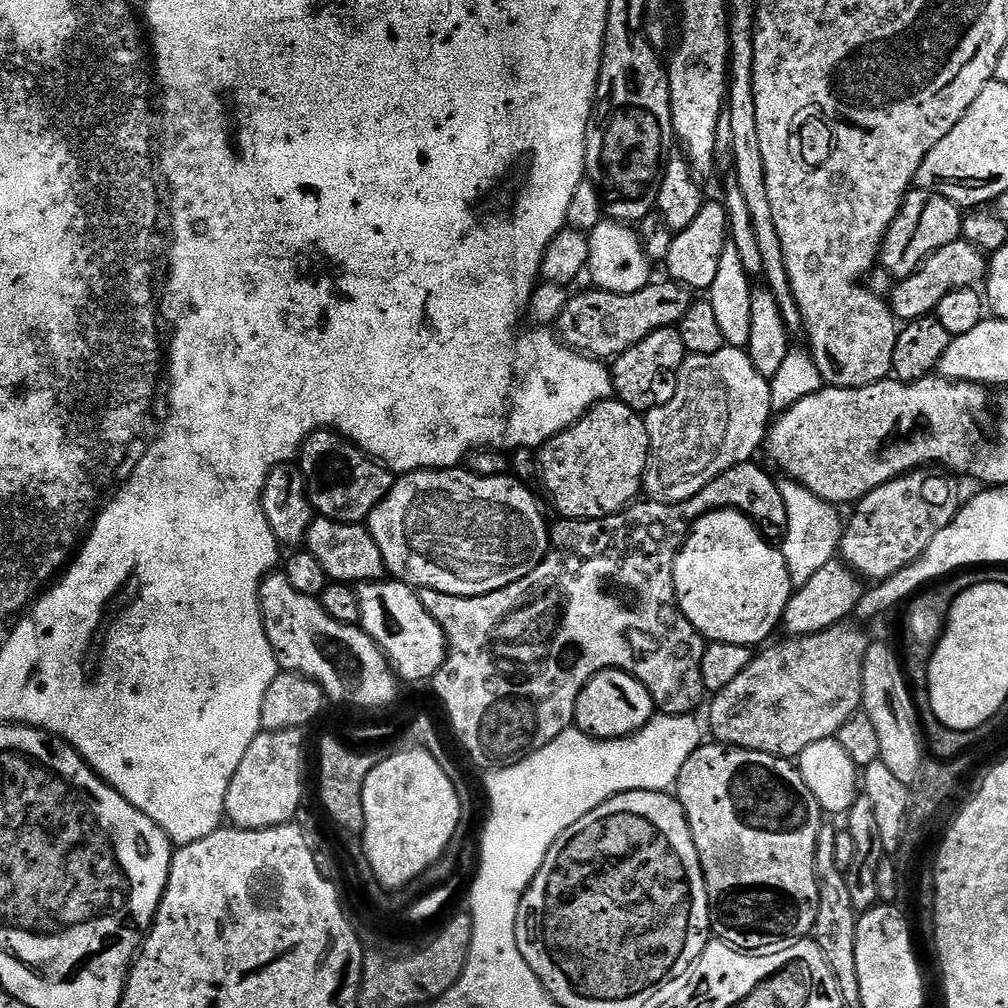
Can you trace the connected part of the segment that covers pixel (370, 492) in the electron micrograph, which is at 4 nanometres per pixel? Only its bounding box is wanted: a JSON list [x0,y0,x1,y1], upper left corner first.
[298,430,394,524]

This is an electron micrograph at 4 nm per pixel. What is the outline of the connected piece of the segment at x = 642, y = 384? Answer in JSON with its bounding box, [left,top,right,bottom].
[610,327,686,414]

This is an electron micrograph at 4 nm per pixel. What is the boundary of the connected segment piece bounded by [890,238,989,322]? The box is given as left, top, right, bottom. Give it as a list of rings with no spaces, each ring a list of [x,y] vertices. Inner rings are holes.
[[[963,238],[950,242],[950,246],[942,246],[942,250],[935,252],[924,265],[903,277],[891,289],[890,307],[892,315],[900,322],[911,322],[931,316],[935,313],[938,302],[946,298],[946,294],[954,294],[963,288],[976,288],[988,275],[989,257],[979,252],[974,246],[970,246]]]

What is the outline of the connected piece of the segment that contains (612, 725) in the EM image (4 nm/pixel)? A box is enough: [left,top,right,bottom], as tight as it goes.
[575,668,654,740]

